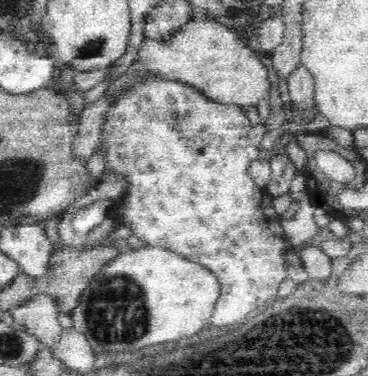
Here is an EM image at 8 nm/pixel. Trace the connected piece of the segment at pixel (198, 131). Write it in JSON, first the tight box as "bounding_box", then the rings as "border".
{"bounding_box":[101,80,286,325],"border":[[[155,80],[144,88],[126,93],[124,98],[118,101],[118,106],[114,107],[108,115],[108,122],[104,125],[104,134],[101,140],[101,142],[106,142],[110,146],[108,161],[106,161],[107,167],[128,174],[130,180],[132,180],[132,185],[120,197],[116,197],[118,207],[114,208],[118,208],[116,218],[120,223],[130,225],[135,235],[136,233],[144,233],[148,243],[162,243],[162,247],[174,247],[176,251],[182,251],[182,255],[186,255],[186,259],[206,263],[208,267],[214,267],[214,271],[218,271],[218,275],[222,279],[222,305],[218,305],[214,309],[214,317],[212,317],[214,325],[222,325],[222,323],[234,325],[234,323],[238,323],[238,319],[246,319],[246,315],[252,309],[256,309],[258,305],[262,305],[268,299],[276,297],[279,284],[286,278],[282,263],[282,254],[286,251],[285,235],[281,230],[278,214],[271,206],[270,194],[260,189],[250,179],[248,173],[250,162],[259,158],[260,149],[249,144],[248,134],[252,122],[245,108],[236,103],[218,103],[207,99],[198,90],[190,88],[190,86],[182,86],[182,84],[175,82],[156,82]]]}

